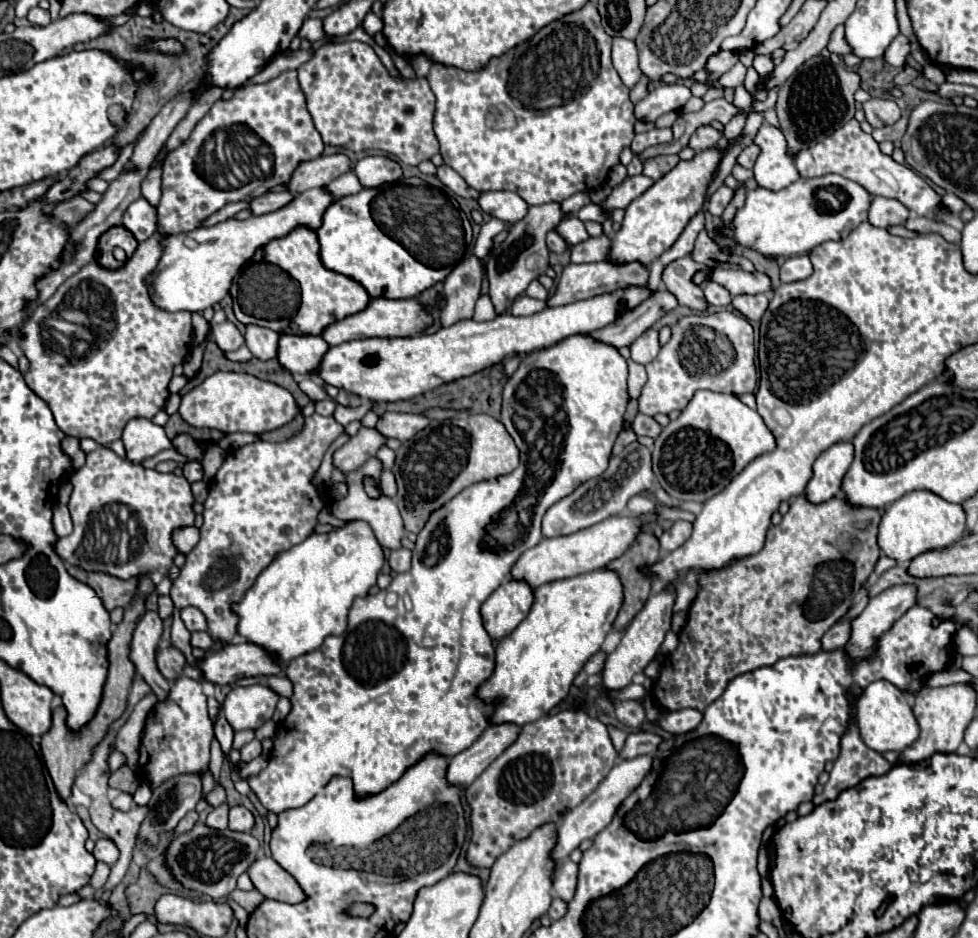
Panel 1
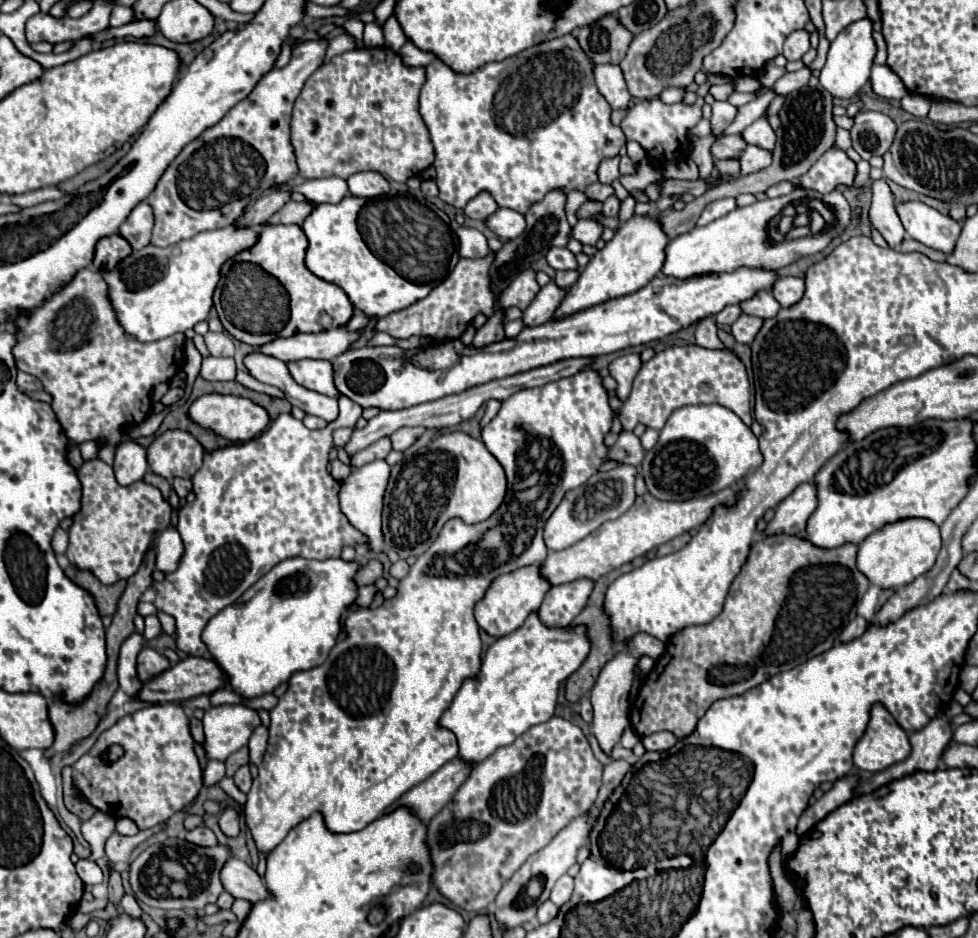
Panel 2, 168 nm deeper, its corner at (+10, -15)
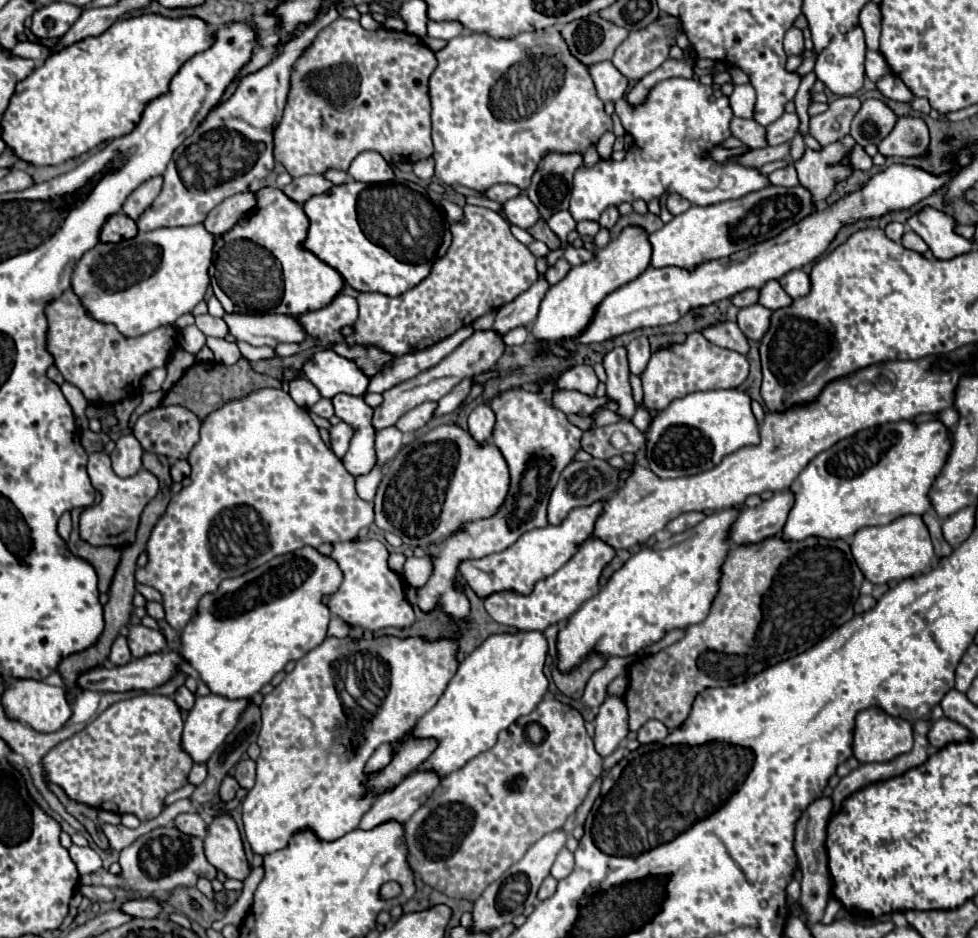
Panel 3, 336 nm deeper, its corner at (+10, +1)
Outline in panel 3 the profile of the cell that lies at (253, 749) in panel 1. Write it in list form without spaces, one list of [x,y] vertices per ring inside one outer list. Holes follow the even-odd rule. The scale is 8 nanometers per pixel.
[[[250,758],[240,760],[240,762],[236,764],[236,768],[234,768],[234,778],[238,780],[238,784],[240,784],[242,788],[246,788],[246,790],[252,788],[252,784],[254,784],[254,770],[256,770],[256,764],[254,764],[254,760],[250,760]]]

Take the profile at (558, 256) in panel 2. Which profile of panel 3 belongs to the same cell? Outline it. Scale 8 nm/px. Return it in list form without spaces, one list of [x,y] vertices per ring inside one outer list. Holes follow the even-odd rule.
[[[568,244],[568,246],[564,248],[564,258],[566,258],[572,266],[578,266],[578,264],[582,264],[582,262],[592,260],[592,256],[594,256],[594,252],[588,252],[588,250],[584,250],[584,248],[574,248],[572,244]]]

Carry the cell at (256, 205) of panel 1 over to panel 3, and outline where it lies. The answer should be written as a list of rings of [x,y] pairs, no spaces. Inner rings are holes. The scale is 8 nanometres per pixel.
[[[312,174],[312,176],[300,176],[300,178],[294,178],[288,186],[282,188],[282,192],[298,202],[298,204],[304,204],[308,198],[316,196],[316,194],[322,194],[326,192],[328,188],[332,188],[332,184],[322,176],[322,174]]]

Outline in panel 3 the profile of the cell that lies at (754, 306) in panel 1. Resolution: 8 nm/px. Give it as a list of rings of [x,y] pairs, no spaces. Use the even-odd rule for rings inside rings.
[[[752,304],[738,312],[738,326],[748,338],[760,340],[760,336],[764,336],[764,332],[768,330],[770,314],[772,310],[764,308],[762,304]]]

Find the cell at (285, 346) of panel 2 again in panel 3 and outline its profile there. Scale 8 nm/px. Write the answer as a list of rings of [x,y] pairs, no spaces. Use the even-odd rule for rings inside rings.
[[[224,314],[230,334],[252,346],[278,346],[282,342],[304,342],[308,336],[298,318],[280,314]]]

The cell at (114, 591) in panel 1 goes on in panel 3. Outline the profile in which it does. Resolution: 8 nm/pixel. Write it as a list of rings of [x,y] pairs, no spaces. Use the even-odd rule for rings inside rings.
[[[78,508],[72,510],[74,530],[72,530],[72,536],[68,540],[68,550],[74,556],[78,556],[94,566],[94,570],[98,574],[98,590],[102,594],[106,594],[110,584],[112,584],[118,562],[120,562],[120,550],[118,548],[92,548],[90,544],[84,544],[84,540],[80,540],[80,536],[78,536],[78,514],[80,514]]]

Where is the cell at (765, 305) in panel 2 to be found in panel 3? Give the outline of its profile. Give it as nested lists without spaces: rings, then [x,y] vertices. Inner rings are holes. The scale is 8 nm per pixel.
[[[770,280],[768,284],[764,284],[764,288],[760,288],[760,298],[758,302],[770,310],[788,306],[792,302],[792,298],[782,290],[782,286],[776,280]]]

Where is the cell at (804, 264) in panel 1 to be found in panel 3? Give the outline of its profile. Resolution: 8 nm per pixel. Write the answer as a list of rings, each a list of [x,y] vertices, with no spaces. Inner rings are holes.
[[[792,270],[792,272],[784,274],[778,282],[792,298],[800,298],[810,292],[810,278],[804,270]]]

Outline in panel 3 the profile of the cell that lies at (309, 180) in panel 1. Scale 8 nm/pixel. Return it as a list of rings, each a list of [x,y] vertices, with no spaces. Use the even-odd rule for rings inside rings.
[[[246,190],[242,194],[230,196],[228,200],[224,200],[220,206],[216,206],[204,220],[204,226],[216,234],[222,236],[226,234],[240,218],[244,218],[250,210],[256,208],[256,192]]]

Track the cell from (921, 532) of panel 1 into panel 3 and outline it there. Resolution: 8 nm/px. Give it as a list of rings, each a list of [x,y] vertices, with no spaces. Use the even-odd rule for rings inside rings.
[[[908,514],[896,518],[886,526],[860,528],[852,536],[852,556],[872,584],[888,584],[894,580],[910,578],[912,574],[926,572],[932,564],[934,548],[922,516]]]

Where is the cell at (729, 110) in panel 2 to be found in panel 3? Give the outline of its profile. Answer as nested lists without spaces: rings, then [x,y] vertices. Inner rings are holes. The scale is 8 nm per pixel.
[[[670,78],[656,84],[648,98],[638,106],[632,106],[626,98],[618,100],[616,114],[620,116],[624,130],[634,138],[634,144],[622,162],[600,160],[592,168],[576,170],[570,198],[570,214],[574,220],[598,220],[606,206],[618,206],[620,202],[632,202],[634,198],[650,202],[650,198],[660,198],[666,188],[694,206],[710,206],[742,198],[768,186],[768,178],[754,168],[704,160],[706,152],[730,138],[728,124],[732,120],[728,96],[716,100],[710,100],[710,96],[712,88],[694,78]]]

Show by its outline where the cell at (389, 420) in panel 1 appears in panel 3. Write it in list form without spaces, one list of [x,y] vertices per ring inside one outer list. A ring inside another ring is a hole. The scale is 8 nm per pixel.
[[[424,402],[416,408],[412,408],[410,412],[406,412],[398,422],[396,422],[396,428],[400,432],[416,432],[418,428],[422,428],[430,418],[432,418],[432,412],[436,408],[436,402]]]

